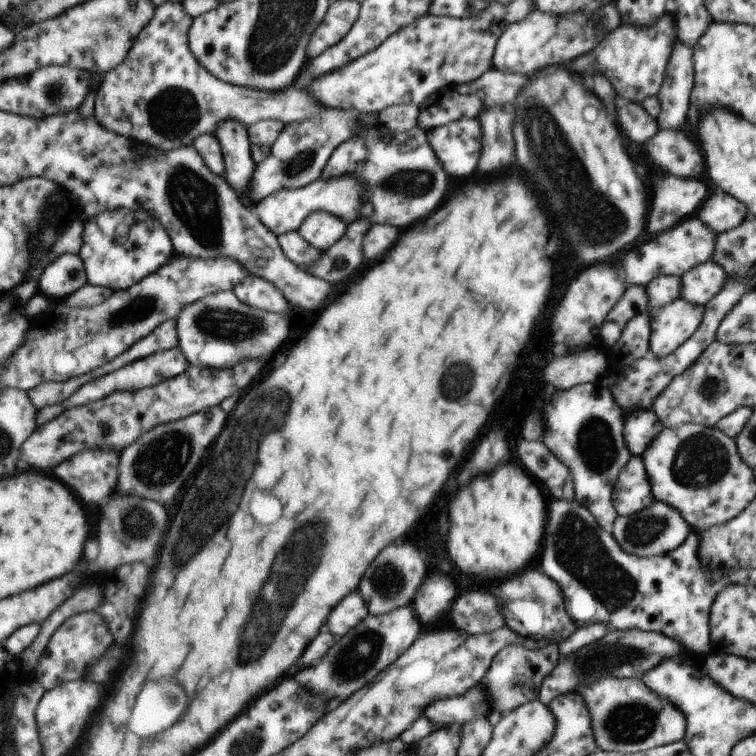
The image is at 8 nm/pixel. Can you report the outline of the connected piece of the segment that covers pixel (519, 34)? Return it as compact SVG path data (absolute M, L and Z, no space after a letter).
M614 2L602 5L594 14L584 13L565 14L554 16L536 9L530 12L524 20L508 24L504 34L500 36L493 54L493 67L510 74L532 74L552 64L562 64L579 56L587 55L595 46L598 46L604 37L620 26L620 14Z

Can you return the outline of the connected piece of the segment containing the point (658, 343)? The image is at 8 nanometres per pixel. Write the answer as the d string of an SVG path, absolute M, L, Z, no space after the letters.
M679 297L660 308L652 308L650 355L668 356L688 340L704 318L704 305L694 306Z

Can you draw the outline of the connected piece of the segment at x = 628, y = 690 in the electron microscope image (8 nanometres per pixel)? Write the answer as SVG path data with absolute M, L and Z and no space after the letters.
M609 674L606 678L580 684L575 693L584 698L596 744L604 751L624 754L647 751L683 740L686 734L686 716L670 700L652 692L642 679Z

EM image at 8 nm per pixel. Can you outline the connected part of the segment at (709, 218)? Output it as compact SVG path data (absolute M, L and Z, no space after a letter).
M724 192L712 194L696 214L710 230L718 233L736 228L748 215L746 206Z

